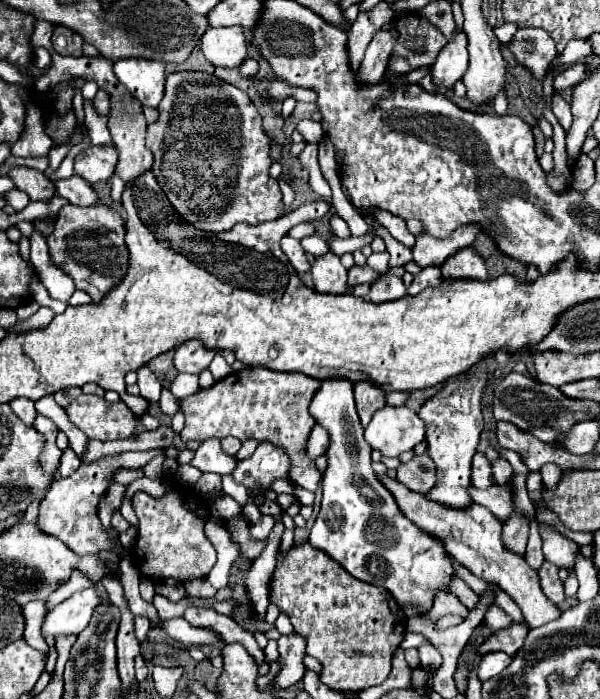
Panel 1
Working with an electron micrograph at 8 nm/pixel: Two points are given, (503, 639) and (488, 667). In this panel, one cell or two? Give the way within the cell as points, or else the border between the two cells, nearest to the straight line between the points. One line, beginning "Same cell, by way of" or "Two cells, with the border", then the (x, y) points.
Two cells, with the border (481, 657), (484, 657), (486, 654), (488, 654), (488, 652), (493, 651), (506, 652), (506, 654), (509, 654), (512, 657)

